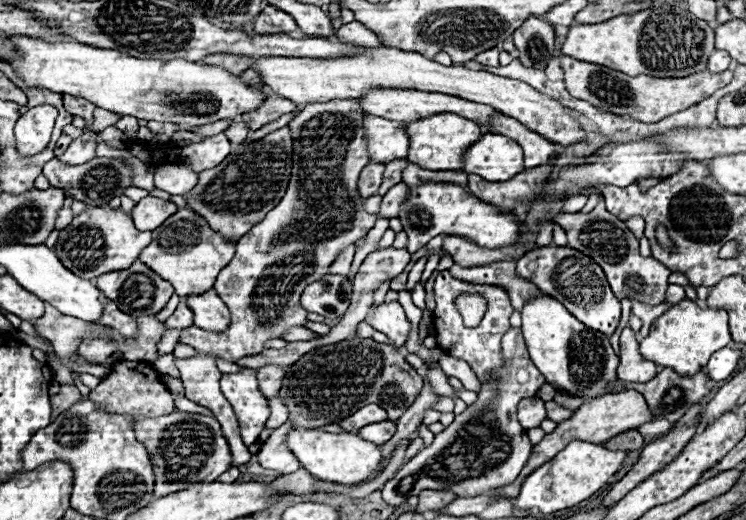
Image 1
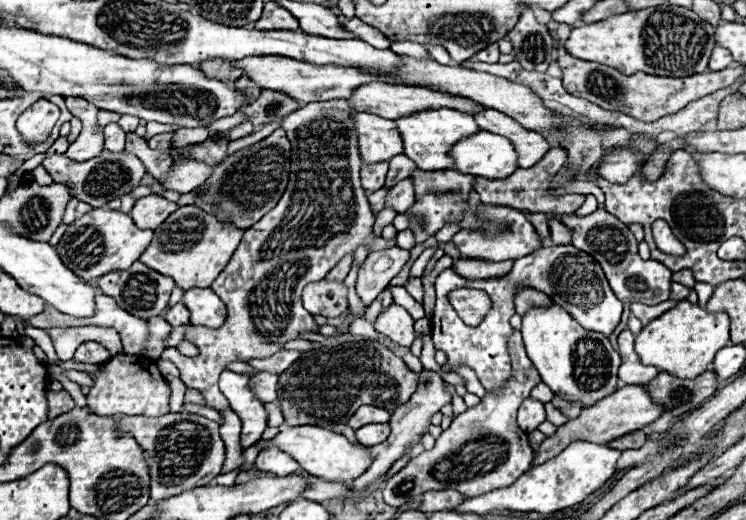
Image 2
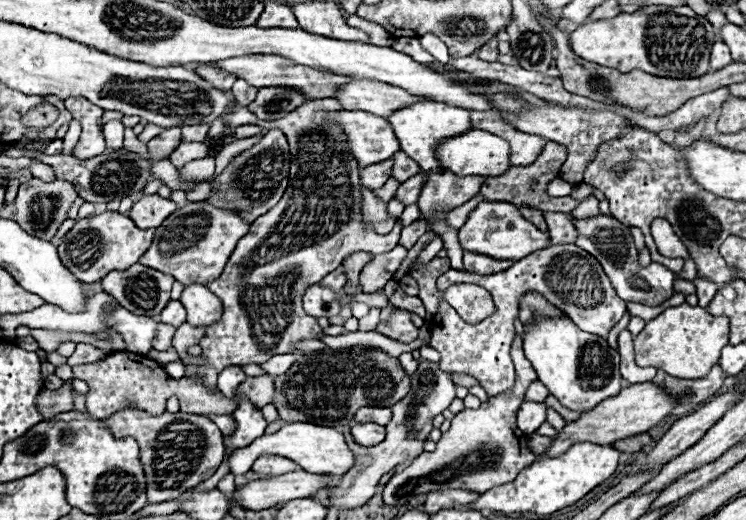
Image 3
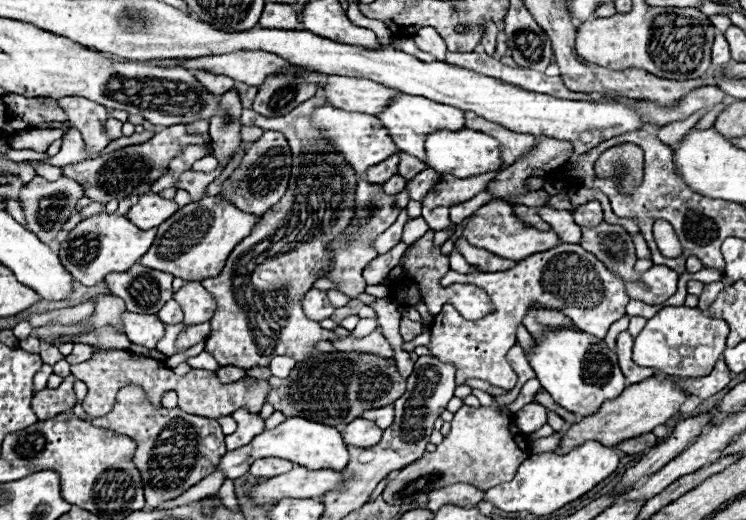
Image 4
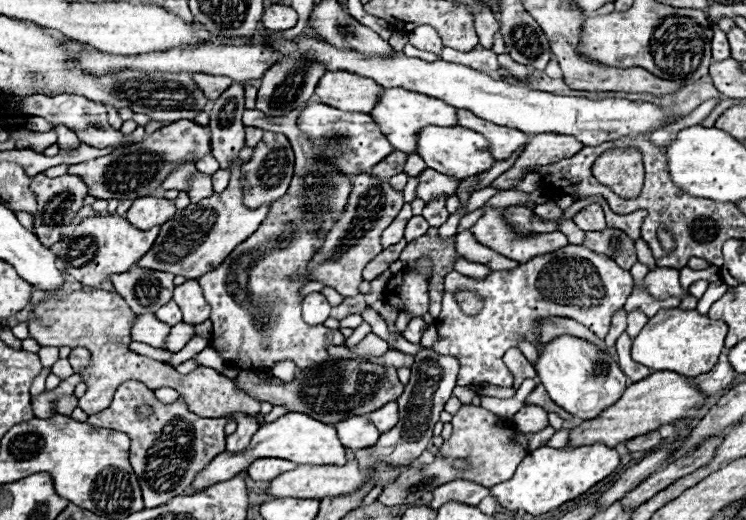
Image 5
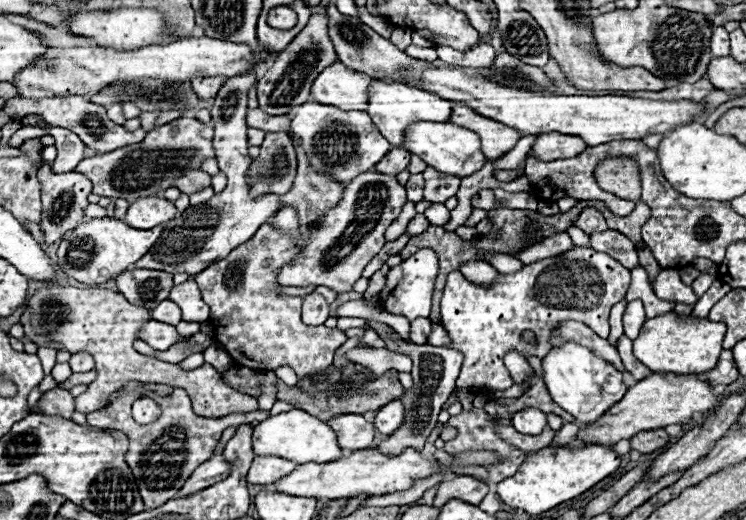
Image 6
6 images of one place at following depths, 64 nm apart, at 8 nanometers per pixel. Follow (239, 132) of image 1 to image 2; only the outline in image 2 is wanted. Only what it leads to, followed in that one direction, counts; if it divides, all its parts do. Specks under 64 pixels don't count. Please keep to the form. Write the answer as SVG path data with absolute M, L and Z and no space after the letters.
M246 120L246 122L238 124L238 126L234 126L234 128L228 132L228 138L230 138L230 140L238 140L238 138L244 138L244 136L248 136L248 134L252 134L252 132L256 132L256 128Z

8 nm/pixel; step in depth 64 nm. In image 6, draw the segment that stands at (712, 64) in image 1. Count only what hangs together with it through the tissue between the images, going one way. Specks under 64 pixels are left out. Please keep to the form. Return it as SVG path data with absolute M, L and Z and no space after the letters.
M716 26L712 34L712 56L728 56L728 54L730 54L728 32L722 26Z

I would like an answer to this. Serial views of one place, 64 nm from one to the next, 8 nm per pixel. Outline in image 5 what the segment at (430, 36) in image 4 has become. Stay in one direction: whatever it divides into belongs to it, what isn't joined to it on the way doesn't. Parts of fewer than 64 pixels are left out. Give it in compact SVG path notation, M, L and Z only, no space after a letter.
M420 26L420 28L412 30L410 32L410 44L420 48L420 50L428 50L428 52L436 52L436 54L440 54L440 50L442 50L440 36L430 26Z

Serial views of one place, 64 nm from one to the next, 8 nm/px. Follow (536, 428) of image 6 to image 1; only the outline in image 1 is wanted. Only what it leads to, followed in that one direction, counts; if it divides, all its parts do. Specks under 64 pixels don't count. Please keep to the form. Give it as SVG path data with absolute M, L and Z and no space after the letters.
M524 398L518 404L518 422L524 426L524 430L538 428L540 422L546 418L544 402L540 398Z

